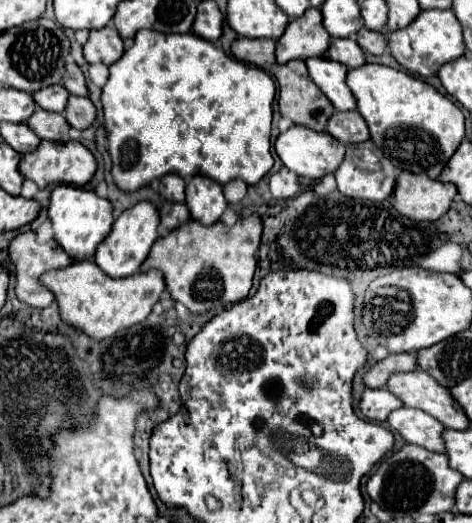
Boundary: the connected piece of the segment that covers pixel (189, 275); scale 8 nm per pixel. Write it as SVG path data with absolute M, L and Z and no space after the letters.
M255 213L239 217L233 227L225 227L221 223L205 227L191 219L189 223L173 229L167 237L155 241L149 257L141 265L141 271L163 271L171 301L183 303L193 313L211 311L221 303L237 303L243 301L251 289L261 231L261 219Z

